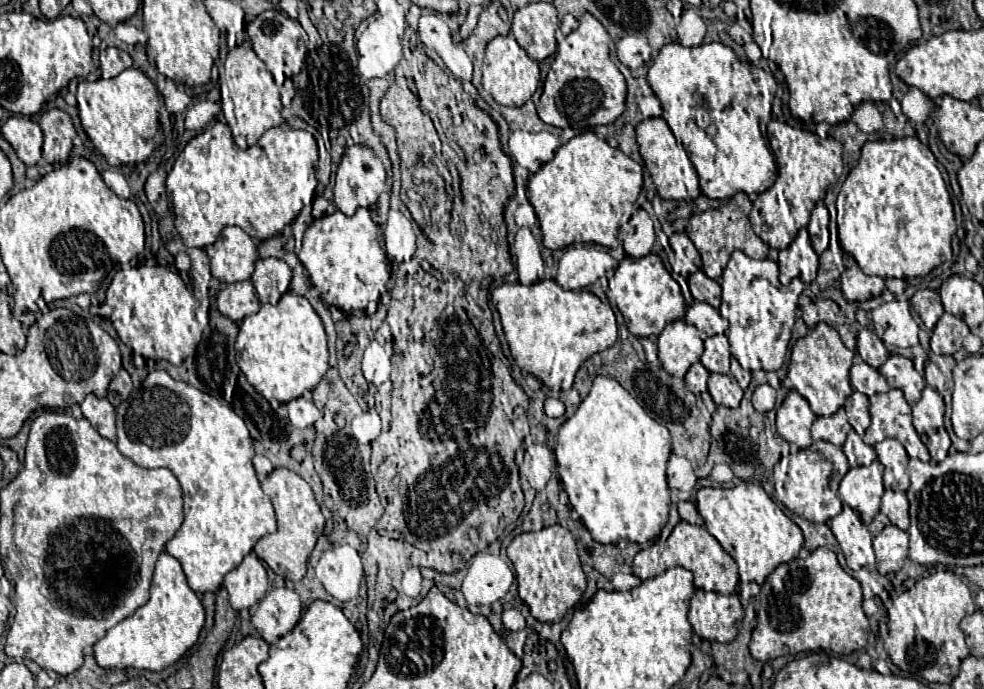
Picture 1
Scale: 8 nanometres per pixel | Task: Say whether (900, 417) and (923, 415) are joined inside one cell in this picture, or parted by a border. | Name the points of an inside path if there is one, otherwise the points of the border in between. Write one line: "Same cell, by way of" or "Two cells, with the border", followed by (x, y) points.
Two cells, with the border (911, 406), (914, 427), (916, 428), (916, 431), (918, 432), (920, 439), (928, 448), (929, 454), (931, 456), (930, 462)

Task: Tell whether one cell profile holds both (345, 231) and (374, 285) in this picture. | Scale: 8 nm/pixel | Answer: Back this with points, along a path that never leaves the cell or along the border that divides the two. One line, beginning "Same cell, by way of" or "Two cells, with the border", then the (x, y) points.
Same cell, by way of (366, 261)

